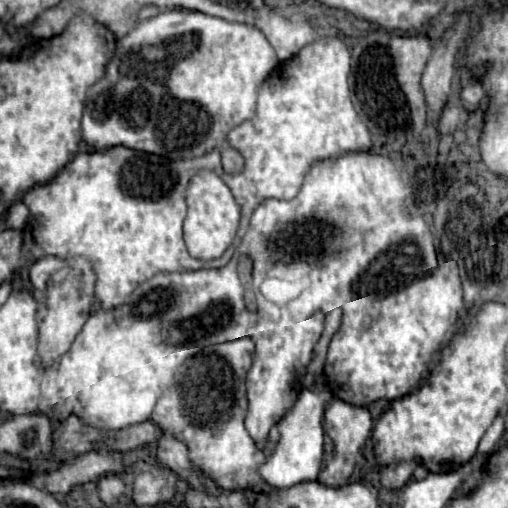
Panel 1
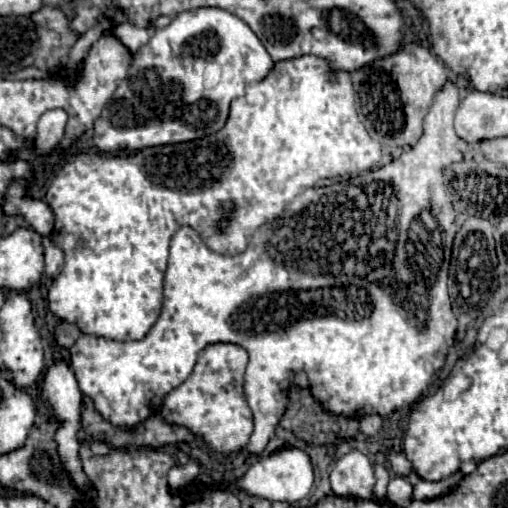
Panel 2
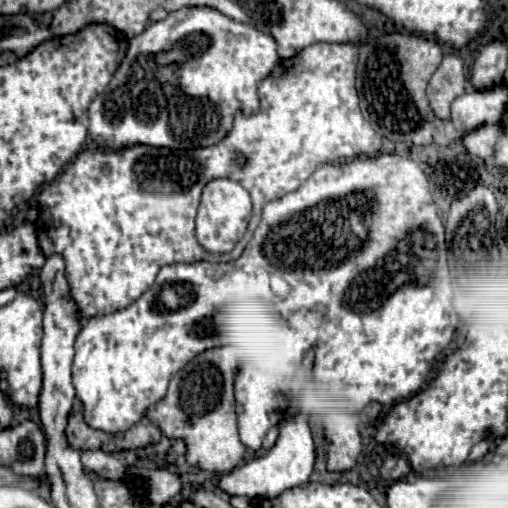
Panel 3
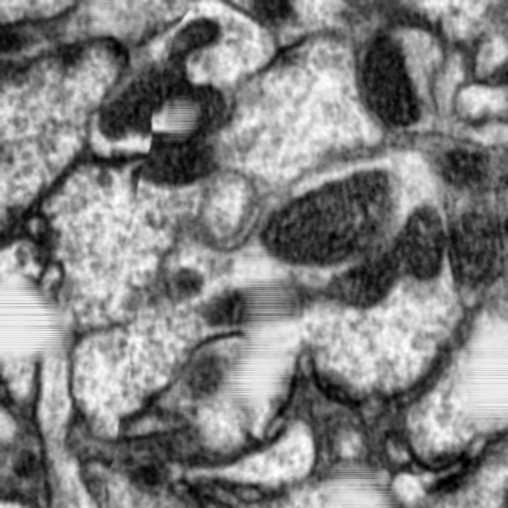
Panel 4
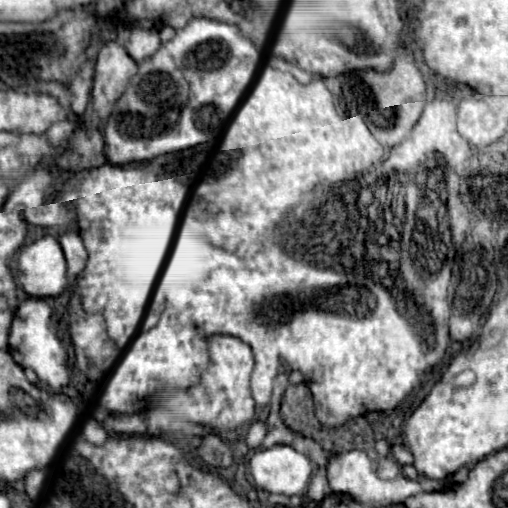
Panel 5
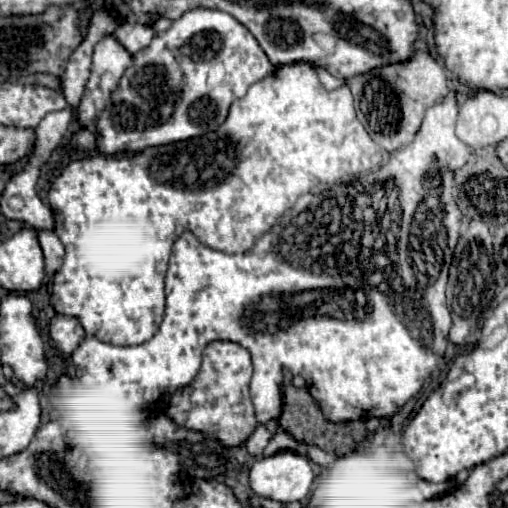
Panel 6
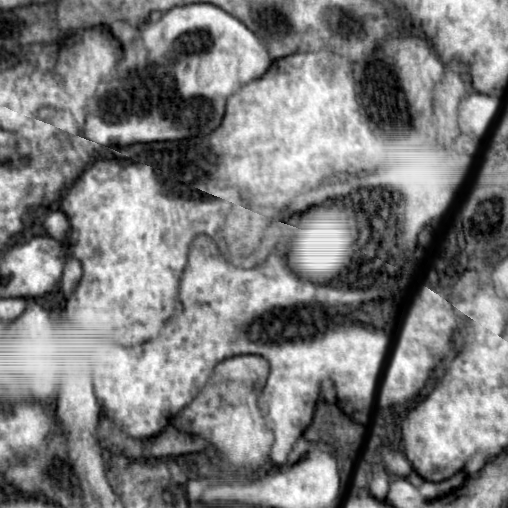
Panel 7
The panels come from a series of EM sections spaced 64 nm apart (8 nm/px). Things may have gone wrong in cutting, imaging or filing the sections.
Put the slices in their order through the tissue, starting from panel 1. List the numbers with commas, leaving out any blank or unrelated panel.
1, 3, 4, 7, 2, 6, 5

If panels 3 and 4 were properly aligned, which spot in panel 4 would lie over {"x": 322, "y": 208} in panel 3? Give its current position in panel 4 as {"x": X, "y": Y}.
{"x": 324, "y": 197}

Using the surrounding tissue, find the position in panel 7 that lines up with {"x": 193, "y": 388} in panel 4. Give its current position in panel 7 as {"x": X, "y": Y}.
{"x": 210, "y": 408}

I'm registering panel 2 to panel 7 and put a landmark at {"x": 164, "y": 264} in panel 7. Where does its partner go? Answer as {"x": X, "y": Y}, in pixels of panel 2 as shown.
{"x": 147, "y": 256}

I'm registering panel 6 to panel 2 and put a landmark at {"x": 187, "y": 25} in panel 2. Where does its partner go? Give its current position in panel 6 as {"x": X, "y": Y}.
{"x": 187, "y": 25}

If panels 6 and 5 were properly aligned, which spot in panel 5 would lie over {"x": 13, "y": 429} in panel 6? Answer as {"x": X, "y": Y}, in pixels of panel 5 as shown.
{"x": 43, "y": 437}

